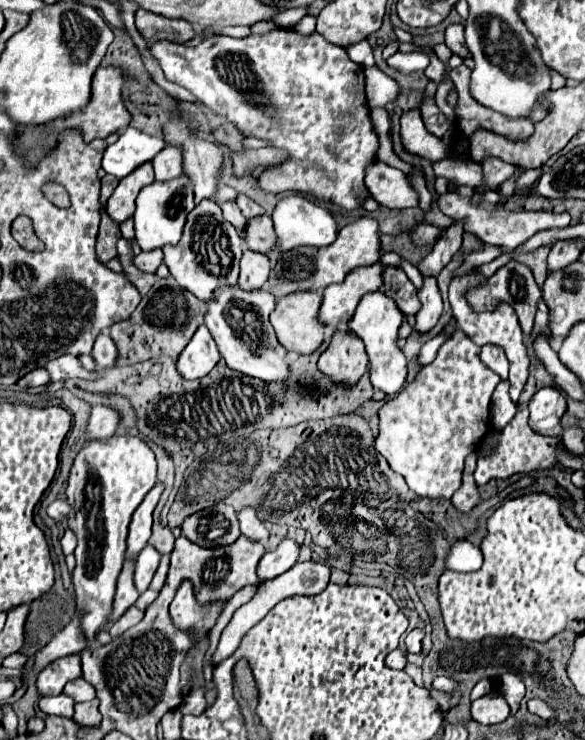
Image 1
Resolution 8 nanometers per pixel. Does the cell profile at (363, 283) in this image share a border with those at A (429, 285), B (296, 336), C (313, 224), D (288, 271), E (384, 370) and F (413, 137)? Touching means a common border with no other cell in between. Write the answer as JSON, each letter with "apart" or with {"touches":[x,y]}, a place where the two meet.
{"A":"apart","B":{"touches":[318,311]},"C":"apart","D":{"touches":[348,273]},"E":{"touches":[359,302]},"F":"apart"}

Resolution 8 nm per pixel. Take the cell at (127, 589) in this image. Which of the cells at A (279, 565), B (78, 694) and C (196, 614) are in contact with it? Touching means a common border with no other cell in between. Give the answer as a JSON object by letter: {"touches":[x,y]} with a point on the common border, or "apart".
{"A":"apart","B":"apart","C":"apart"}

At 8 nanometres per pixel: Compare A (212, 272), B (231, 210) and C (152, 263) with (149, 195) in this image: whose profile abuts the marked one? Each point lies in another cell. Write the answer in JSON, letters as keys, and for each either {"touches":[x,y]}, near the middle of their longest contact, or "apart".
{"A":{"touches":[182,229]},"B":"apart","C":{"touches":[151,248]}}

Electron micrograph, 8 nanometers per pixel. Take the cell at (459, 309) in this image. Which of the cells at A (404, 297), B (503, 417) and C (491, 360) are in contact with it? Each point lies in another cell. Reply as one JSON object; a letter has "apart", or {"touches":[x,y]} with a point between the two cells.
{"A":"apart","B":{"touches":[511,398]},"C":{"touches":[503,351]}}

